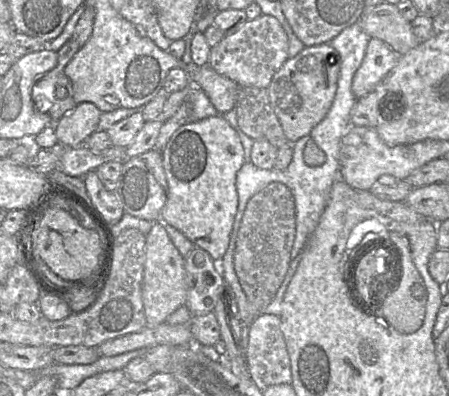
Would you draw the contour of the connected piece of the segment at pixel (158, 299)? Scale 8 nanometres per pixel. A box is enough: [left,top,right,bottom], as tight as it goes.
[142,222,187,328]

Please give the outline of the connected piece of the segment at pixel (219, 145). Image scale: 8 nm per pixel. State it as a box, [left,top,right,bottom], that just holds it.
[161,115,246,264]

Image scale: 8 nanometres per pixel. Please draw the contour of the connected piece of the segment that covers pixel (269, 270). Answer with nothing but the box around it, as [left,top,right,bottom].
[234,182,295,318]

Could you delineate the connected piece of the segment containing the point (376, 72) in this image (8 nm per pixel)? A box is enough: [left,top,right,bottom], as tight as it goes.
[351,38,399,99]

